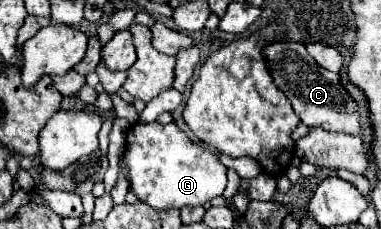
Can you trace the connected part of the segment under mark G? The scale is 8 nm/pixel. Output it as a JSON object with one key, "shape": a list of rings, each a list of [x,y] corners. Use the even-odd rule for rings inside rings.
{"shape":[[[137,122],[127,130],[127,146],[125,146],[125,166],[129,168],[129,192],[133,192],[141,202],[149,204],[155,210],[167,208],[183,208],[183,206],[199,206],[209,202],[215,196],[221,196],[227,186],[227,168],[219,162],[217,154],[211,150],[191,142],[173,122],[159,124],[159,122]]]}

